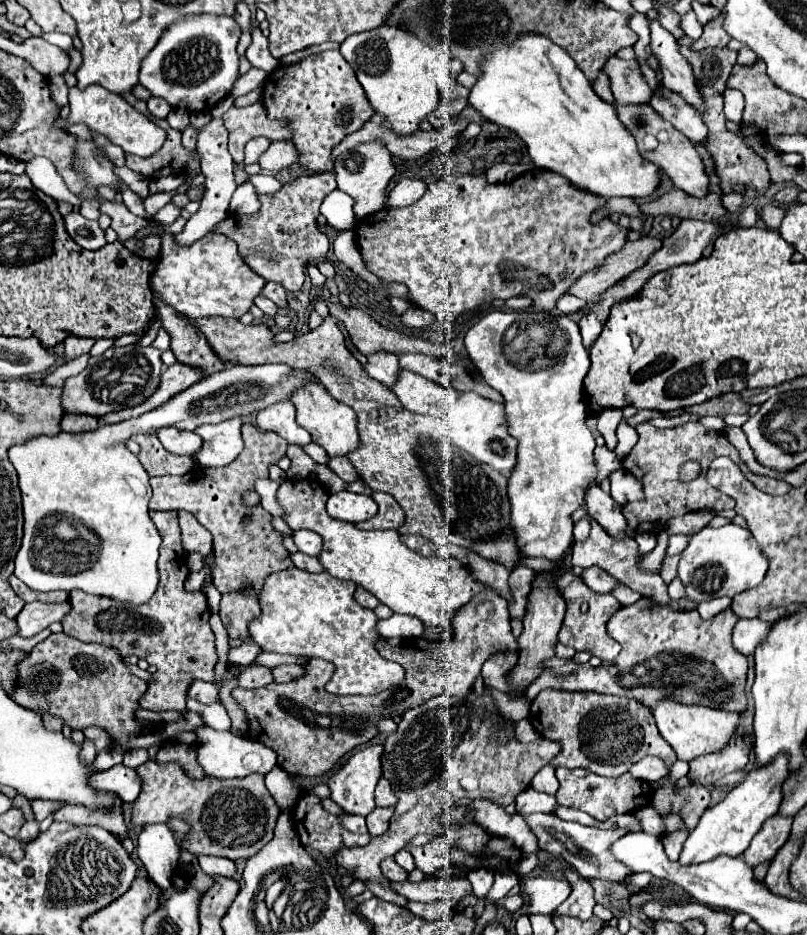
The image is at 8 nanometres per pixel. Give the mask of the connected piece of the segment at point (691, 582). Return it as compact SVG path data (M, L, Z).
M727 524L721 528L705 526L699 532L691 534L677 566L677 576L685 586L685 594L695 602L723 596L733 598L735 594L757 586L765 578L765 572L767 560L761 556L757 542L745 528L737 524Z

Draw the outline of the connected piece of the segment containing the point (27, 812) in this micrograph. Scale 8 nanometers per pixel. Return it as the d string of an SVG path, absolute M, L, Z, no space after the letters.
M17 794L15 798L12 799L12 806L19 808L23 812L26 820L35 819L31 804L24 796Z

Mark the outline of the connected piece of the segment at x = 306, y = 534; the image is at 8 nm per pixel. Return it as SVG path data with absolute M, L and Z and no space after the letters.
M295 530L293 532L293 540L299 552L309 554L309 556L317 556L321 550L321 536L315 534L313 530Z

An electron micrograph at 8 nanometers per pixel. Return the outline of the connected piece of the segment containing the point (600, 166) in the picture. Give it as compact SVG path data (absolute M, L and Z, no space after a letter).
M517 34L513 42L487 52L481 60L481 74L477 76L475 86L469 90L467 104L485 120L515 132L527 144L529 156L537 168L557 172L587 192L601 194L605 198L645 198L661 180L659 168L641 158L635 138L625 130L615 108L593 92L589 80L577 68L573 58L543 34Z

